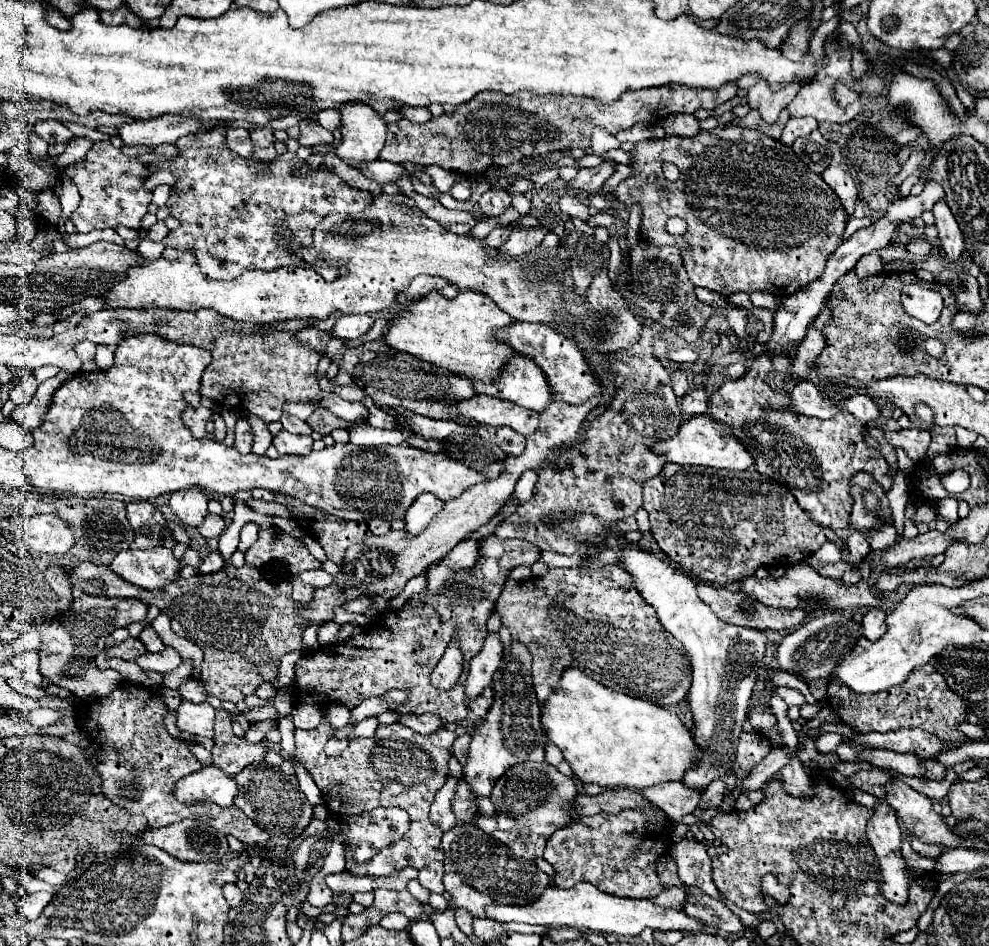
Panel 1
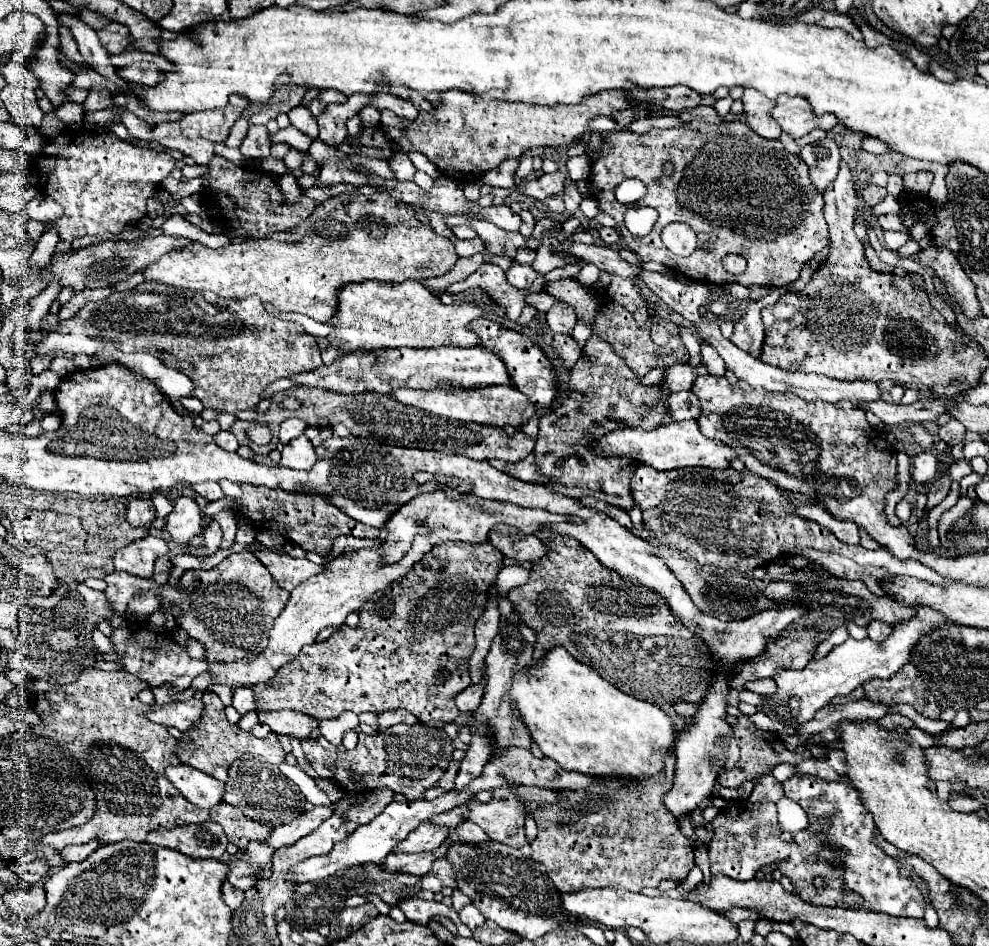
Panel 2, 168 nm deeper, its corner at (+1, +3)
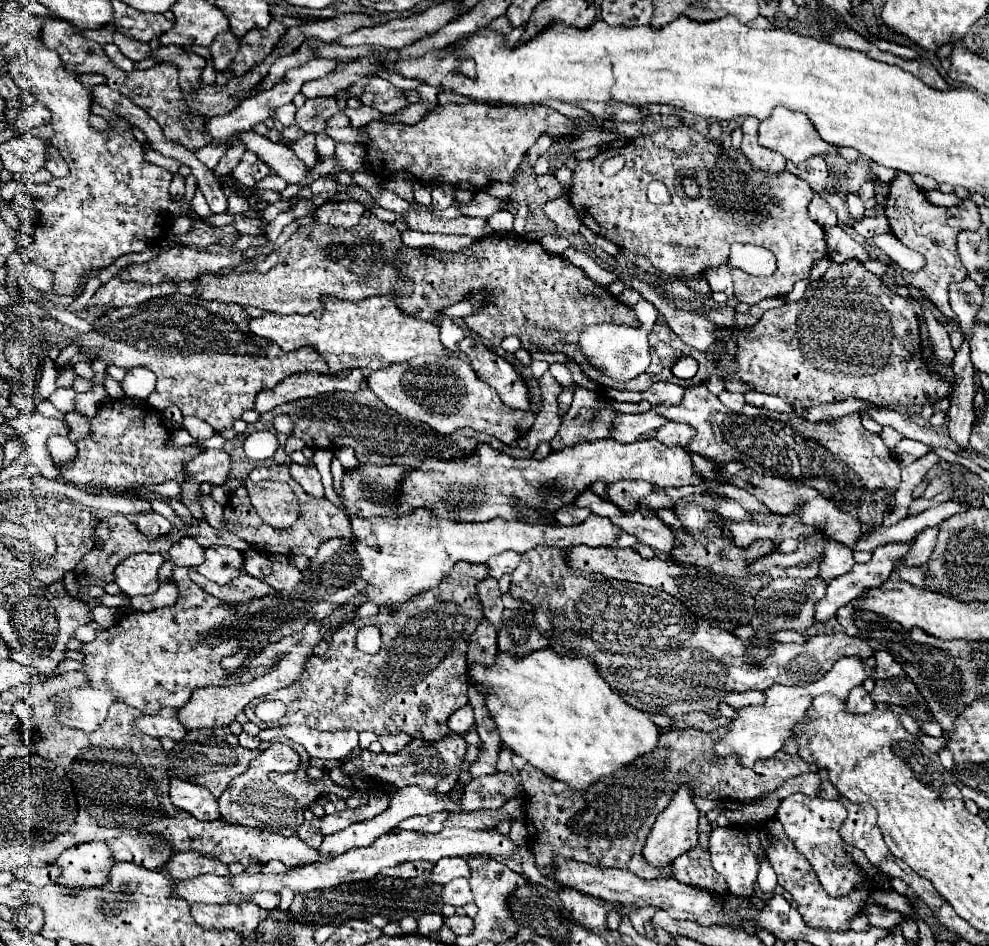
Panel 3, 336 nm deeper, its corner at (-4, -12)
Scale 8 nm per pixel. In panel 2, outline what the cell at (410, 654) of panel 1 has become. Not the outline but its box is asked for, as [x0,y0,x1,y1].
[254,541,502,727]

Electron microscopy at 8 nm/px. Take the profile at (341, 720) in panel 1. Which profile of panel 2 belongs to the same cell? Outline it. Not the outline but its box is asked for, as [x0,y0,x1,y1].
[258,711,320,739]

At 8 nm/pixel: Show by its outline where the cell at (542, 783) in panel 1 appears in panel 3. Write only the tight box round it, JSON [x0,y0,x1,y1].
[229,828,517,896]

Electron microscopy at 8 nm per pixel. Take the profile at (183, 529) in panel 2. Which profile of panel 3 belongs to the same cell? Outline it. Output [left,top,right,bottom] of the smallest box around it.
[169,538,205,566]

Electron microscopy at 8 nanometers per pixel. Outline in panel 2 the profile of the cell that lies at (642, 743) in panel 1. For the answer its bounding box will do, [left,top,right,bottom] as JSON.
[512,647,676,779]

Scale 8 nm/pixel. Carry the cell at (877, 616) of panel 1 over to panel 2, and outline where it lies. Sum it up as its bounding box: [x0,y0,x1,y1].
[866,621,890,641]

